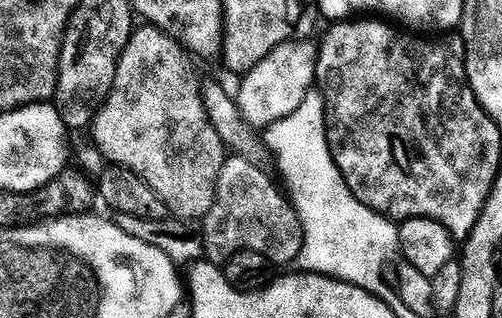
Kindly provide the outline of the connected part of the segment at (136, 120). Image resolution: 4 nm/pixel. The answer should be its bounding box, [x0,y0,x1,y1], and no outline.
[90,26,226,223]

